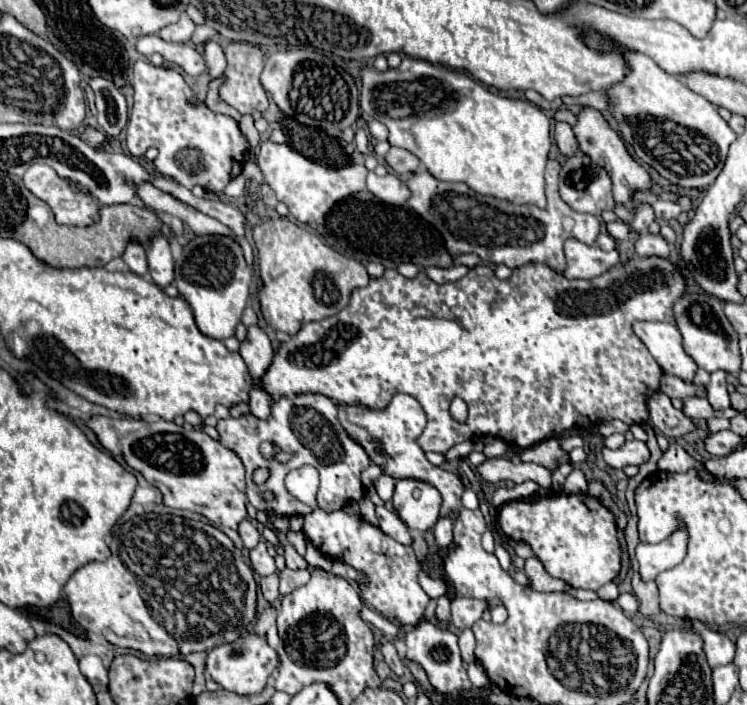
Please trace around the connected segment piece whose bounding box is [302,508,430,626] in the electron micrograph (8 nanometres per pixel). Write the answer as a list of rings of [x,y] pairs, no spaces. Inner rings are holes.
[[[314,508],[314,512],[304,516],[302,532],[322,554],[352,566],[366,576],[366,582],[358,582],[360,596],[376,612],[380,612],[388,620],[396,620],[402,626],[416,624],[422,618],[430,598],[416,582],[420,562],[412,546],[404,546],[388,538],[380,528],[368,524],[362,516],[348,514],[344,510],[324,512],[320,508]]]

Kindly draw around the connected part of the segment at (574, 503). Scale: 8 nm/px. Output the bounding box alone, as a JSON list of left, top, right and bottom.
[500,494,620,590]

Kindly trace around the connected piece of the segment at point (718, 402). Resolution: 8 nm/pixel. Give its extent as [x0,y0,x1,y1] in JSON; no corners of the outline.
[708,370,730,410]

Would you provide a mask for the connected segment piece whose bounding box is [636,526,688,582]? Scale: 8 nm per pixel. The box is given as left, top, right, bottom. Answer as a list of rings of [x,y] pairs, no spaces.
[[[684,526],[666,540],[658,544],[638,544],[636,560],[638,560],[638,574],[644,582],[654,580],[662,570],[674,568],[686,556],[688,533]]]

